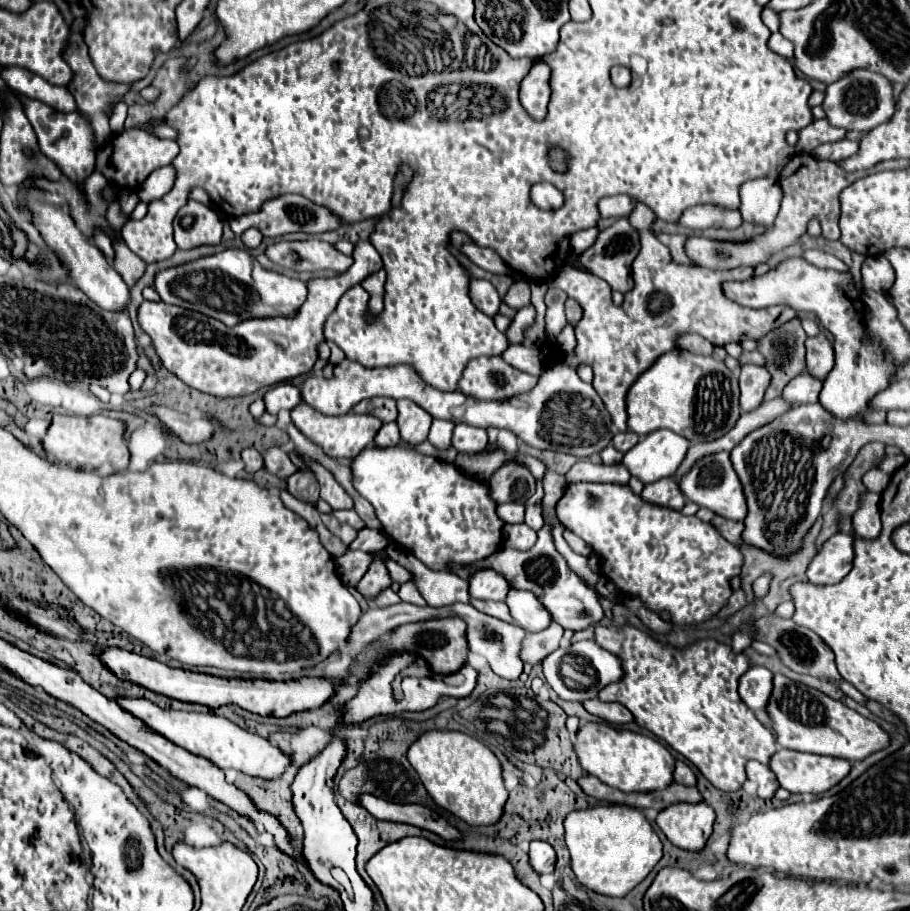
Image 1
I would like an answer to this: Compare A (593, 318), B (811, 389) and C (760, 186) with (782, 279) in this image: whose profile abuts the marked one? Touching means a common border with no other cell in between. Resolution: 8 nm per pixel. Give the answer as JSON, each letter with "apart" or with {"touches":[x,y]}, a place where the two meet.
{"A":{"touches":[747,306]},"B":{"touches":[819,392]},"C":"apart"}

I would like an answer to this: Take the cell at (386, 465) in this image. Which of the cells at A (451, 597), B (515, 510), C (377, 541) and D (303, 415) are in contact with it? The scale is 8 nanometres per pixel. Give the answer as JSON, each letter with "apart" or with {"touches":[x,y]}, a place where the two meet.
{"A":{"touches":[418,558]},"B":{"touches":[500,516]},"C":{"touches":[387,535]},"D":{"touches":[362,450]}}

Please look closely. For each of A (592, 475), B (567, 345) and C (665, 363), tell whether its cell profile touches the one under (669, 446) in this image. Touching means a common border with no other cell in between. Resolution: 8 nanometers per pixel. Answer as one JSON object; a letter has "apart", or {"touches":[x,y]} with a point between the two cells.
{"A":{"touches":[626,468]},"B":"apart","C":{"touches":[670,430]}}

